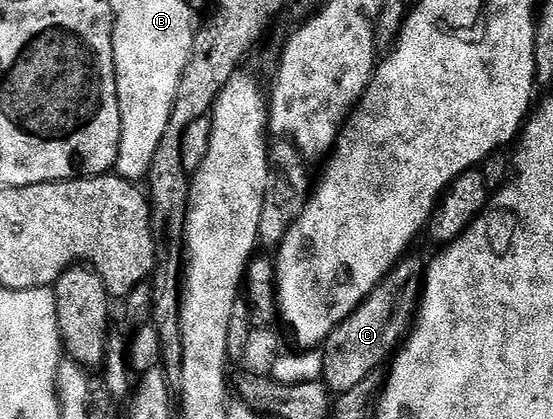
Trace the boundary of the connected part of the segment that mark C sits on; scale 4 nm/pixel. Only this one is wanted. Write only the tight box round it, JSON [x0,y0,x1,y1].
[322,255,426,393]

